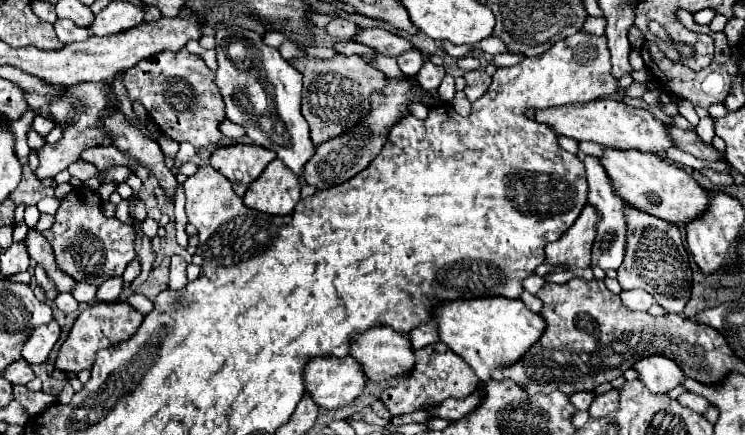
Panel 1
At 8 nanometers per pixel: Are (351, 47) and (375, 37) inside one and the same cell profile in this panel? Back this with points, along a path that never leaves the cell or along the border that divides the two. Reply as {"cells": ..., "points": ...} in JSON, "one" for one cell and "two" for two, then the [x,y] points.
{"cells":"two","points":[[354,39],[358,43],[366,44],[366,47],[371,47],[372,49],[374,49],[374,51],[376,51],[376,53],[378,53],[378,55]]}

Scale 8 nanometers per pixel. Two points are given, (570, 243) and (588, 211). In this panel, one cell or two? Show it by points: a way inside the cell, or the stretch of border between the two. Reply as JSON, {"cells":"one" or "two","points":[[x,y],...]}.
{"cells":"one","points":[[580,228]]}

